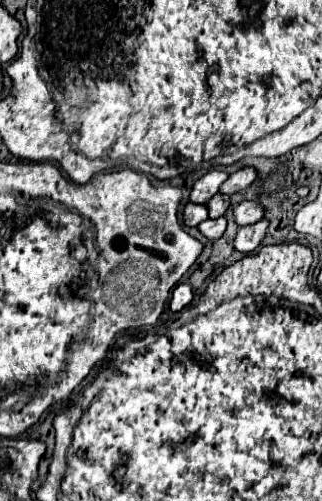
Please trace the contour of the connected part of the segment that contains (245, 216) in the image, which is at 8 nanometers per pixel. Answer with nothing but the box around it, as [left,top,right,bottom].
[234,201,264,227]

